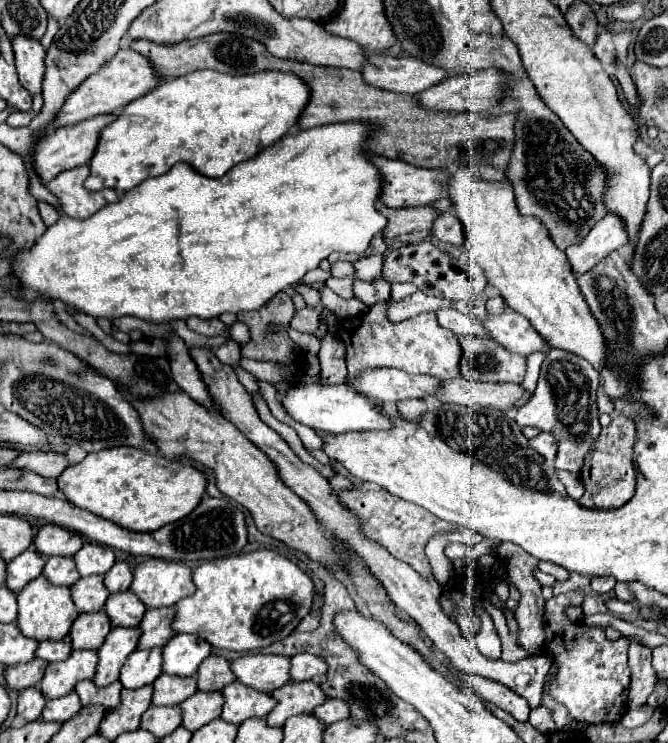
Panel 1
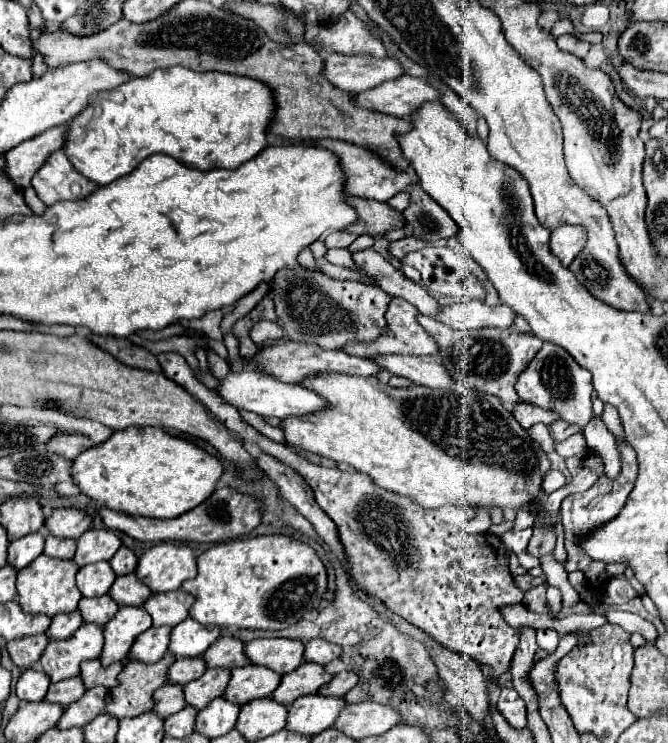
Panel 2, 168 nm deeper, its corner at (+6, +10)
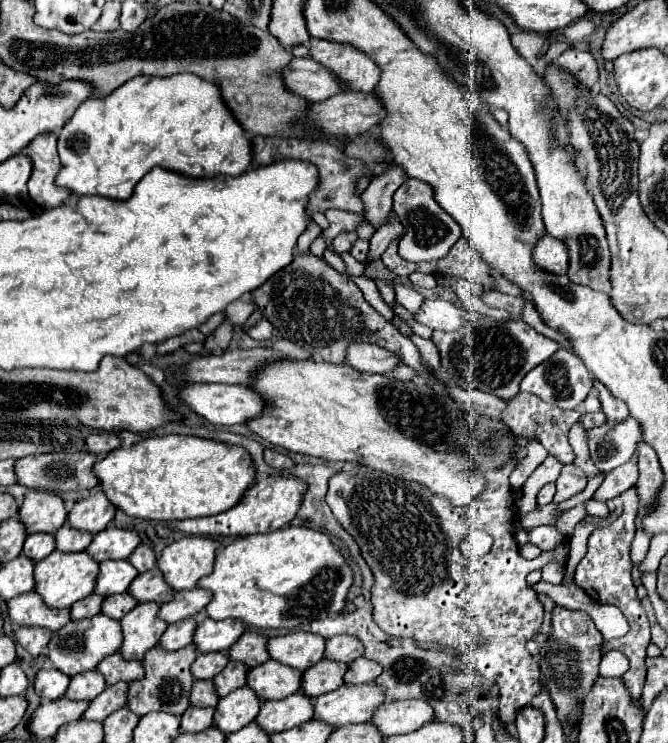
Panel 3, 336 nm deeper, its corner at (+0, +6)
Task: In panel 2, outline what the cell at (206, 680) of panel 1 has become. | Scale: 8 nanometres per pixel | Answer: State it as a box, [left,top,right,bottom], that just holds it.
[204,636,250,668]

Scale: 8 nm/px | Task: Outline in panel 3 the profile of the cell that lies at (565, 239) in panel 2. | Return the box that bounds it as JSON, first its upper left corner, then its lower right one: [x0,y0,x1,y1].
[534,236,568,274]

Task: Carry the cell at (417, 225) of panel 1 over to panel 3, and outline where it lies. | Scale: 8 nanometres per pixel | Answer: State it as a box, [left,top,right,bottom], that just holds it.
[322,210,366,242]

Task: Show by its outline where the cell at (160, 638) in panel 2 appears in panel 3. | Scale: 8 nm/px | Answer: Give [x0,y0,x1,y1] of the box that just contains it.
[158,618,196,652]

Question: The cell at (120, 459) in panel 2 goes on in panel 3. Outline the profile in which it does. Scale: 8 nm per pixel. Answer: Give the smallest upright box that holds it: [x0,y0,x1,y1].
[94,436,254,522]

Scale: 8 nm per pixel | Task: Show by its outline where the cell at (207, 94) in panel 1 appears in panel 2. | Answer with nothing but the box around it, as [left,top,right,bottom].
[64,66,274,186]

